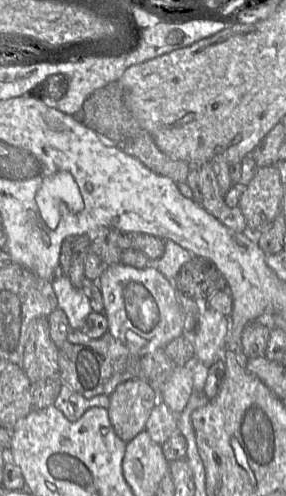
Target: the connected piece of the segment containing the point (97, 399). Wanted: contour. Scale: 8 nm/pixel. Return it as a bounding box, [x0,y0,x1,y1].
[54,384,110,421]

